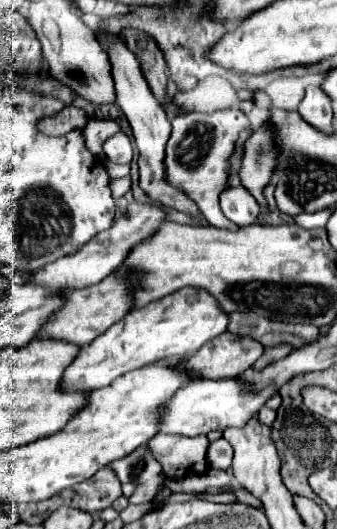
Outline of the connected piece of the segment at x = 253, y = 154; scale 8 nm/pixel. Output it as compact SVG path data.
M264 126L258 128L244 144L240 182L258 200L262 214L268 212L266 200L262 196L262 188L268 184L268 180L276 168L276 154L278 152L274 148L274 138L268 132L268 128L264 128Z

